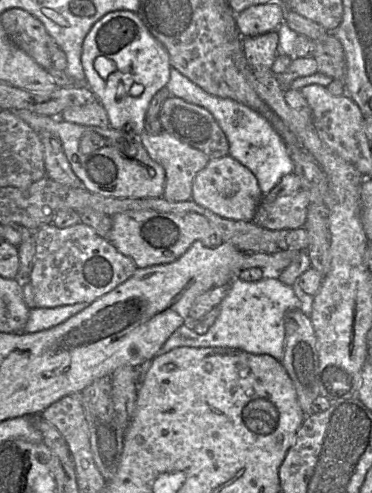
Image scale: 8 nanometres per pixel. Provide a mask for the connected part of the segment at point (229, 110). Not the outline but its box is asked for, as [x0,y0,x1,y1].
[166,67,293,195]

